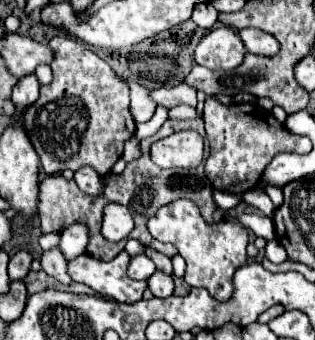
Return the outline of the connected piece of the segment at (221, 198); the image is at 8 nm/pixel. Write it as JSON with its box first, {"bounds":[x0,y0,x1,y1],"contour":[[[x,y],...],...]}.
{"bounds":[214,190,240,210],"contour":[[[214,190],[214,200],[222,210],[230,210],[240,204],[240,196],[230,194],[230,192],[220,192],[220,190]]]}

